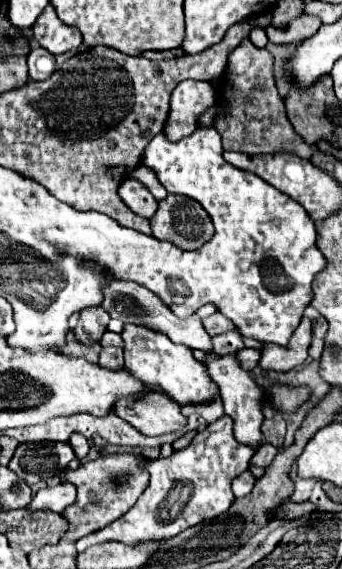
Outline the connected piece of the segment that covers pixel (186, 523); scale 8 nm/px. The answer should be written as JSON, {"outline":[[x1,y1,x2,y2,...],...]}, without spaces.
{"outline":[[221,417,207,425,203,433,197,433,187,449,175,451,167,459,147,461,145,467,151,473,149,487,137,499,135,507,129,509,123,517,115,519,111,525,101,529,99,533,91,533,91,537,83,537,76,543,78,552,105,541,121,541,125,545,139,545,145,541,163,541,179,535,181,531,209,521,221,513,225,513,235,495,231,491,231,481,247,471,249,461,253,457,253,449,239,445,233,439,233,421,231,417]]}

